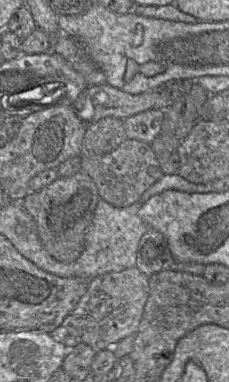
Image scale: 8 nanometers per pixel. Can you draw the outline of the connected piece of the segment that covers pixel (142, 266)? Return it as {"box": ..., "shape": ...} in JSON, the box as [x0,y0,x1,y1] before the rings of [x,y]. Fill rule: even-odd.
{"box":[136,228,205,277],"shape":[[[149,228],[139,242],[136,267],[147,277],[162,271],[181,271],[202,276],[205,266],[176,260],[171,253],[167,238],[155,229]]]}

